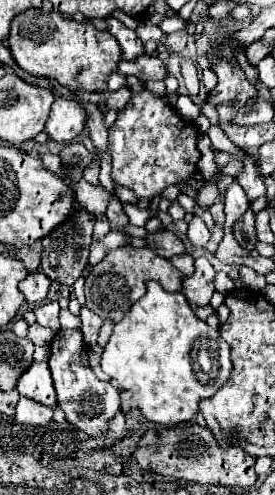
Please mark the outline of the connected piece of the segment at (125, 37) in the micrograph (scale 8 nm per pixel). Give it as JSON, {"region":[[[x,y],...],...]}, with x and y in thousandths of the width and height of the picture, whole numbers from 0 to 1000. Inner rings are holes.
{"region":[[[396,36],[396,65],[425,77],[425,85],[440,89],[447,101],[447,121],[491,121],[505,113],[527,109],[527,93],[520,85],[498,77],[498,69],[484,61],[469,61],[462,53],[447,53],[440,44],[425,44],[418,36]]]}

